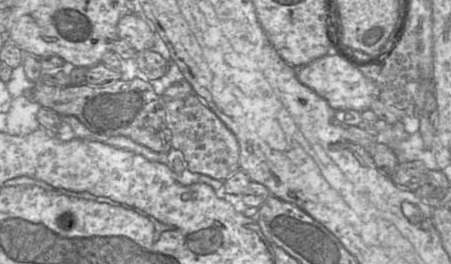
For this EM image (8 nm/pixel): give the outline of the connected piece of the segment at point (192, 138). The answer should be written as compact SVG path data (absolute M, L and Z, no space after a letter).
M195 93L181 99L163 98L162 102L171 131L172 148L182 152L190 172L225 181L240 168L236 136Z

